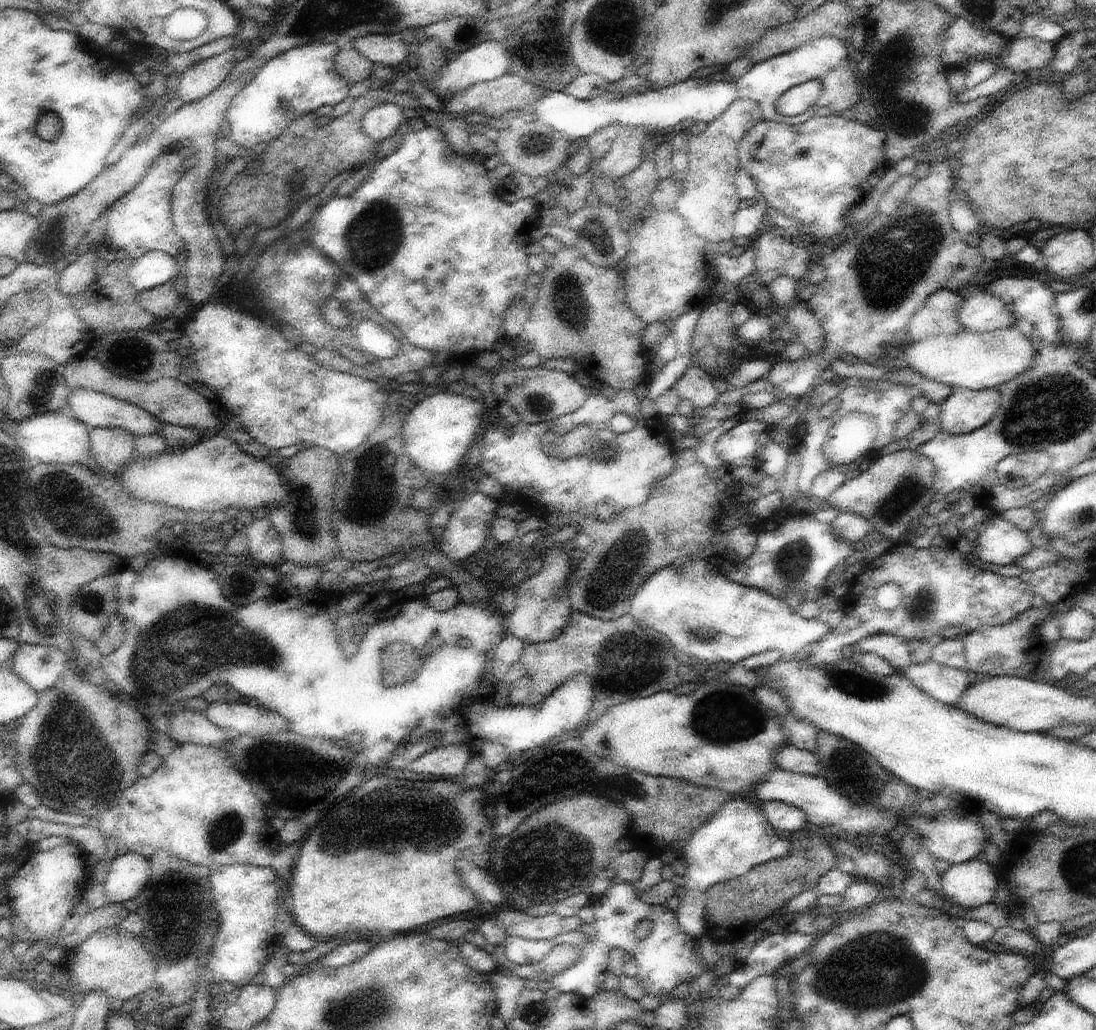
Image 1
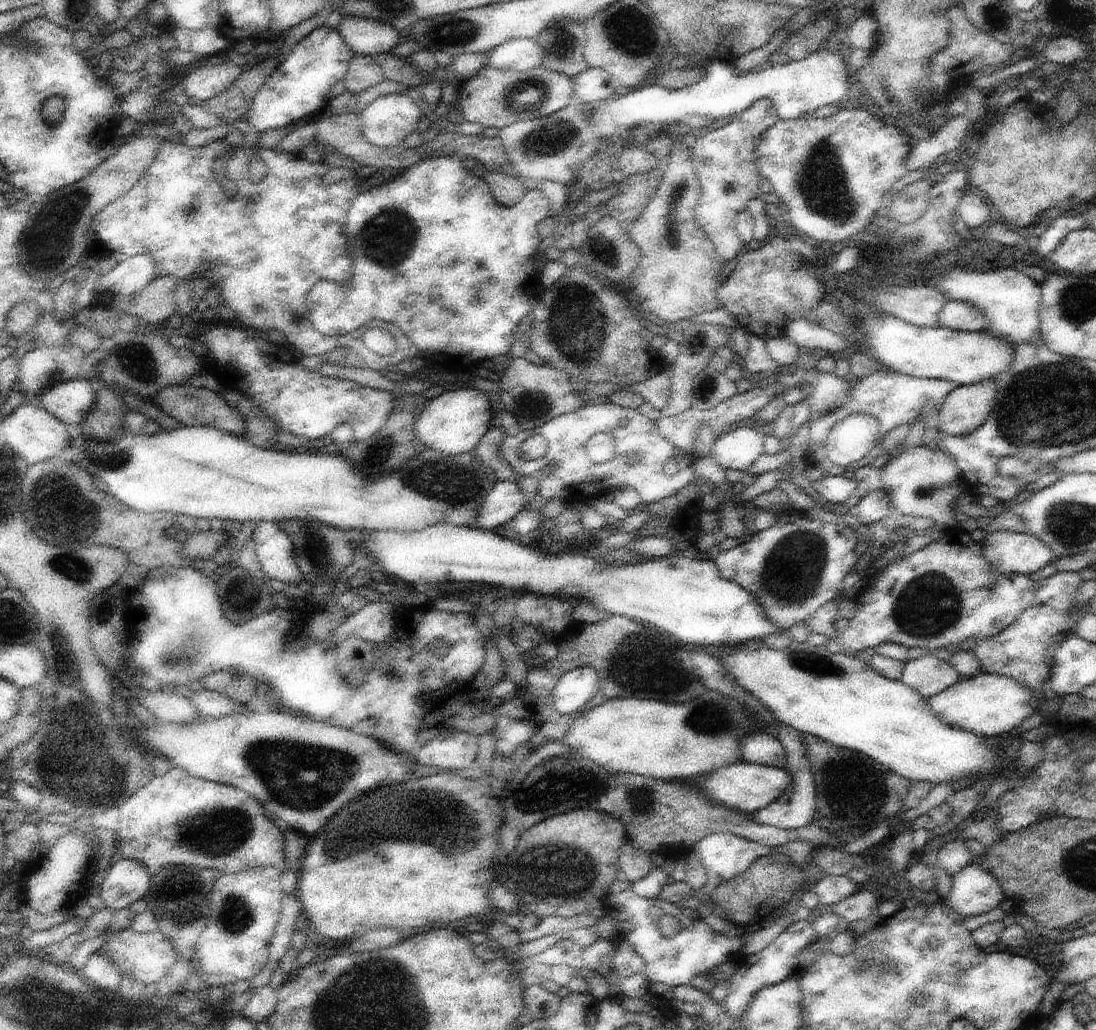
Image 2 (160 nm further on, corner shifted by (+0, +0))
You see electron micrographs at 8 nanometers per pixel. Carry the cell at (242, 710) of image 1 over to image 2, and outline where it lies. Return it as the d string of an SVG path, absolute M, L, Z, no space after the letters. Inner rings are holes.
M206 688L192 693L190 700L202 717L210 715L214 718L220 718L232 713L241 713L244 709L250 709L248 706L228 698L224 693Z

